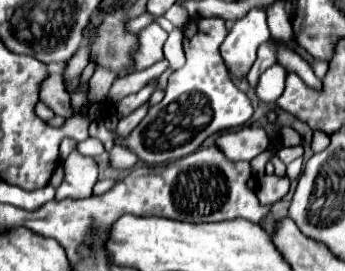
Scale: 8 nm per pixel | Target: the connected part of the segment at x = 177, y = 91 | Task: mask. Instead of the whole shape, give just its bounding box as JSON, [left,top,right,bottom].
[118,17,254,163]

